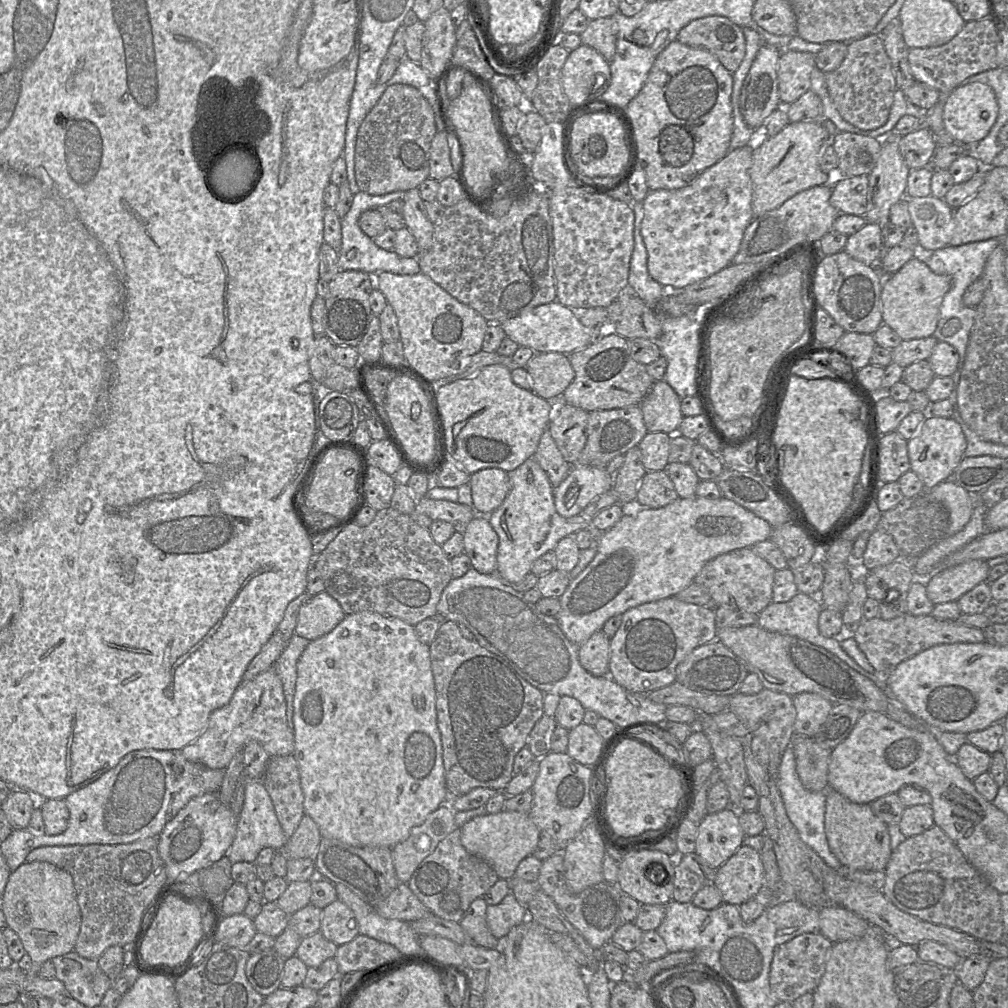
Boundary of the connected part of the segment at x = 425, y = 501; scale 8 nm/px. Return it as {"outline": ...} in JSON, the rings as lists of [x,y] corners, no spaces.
{"outline":[[[427,497],[416,499],[416,510],[426,514],[433,521],[449,522],[457,532],[461,533],[464,533],[469,522],[477,515],[472,506]]]}

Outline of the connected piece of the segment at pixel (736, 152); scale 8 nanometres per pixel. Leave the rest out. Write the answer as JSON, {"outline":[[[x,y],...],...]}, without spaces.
{"outline":[[[750,145],[729,151],[713,166],[702,172],[691,184],[681,189],[649,191],[643,204],[641,236],[647,254],[650,276],[668,290],[679,290],[706,279],[729,266],[737,254],[744,232],[754,219],[752,211],[752,183]]]}

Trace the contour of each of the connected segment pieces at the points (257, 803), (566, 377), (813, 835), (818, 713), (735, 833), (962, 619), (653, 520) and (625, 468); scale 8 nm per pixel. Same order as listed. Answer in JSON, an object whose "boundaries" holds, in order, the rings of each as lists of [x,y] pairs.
{"boundaries":[[[[248,778],[245,783],[244,802],[238,818],[236,835],[226,855],[232,864],[241,861],[255,863],[256,857],[263,848],[282,850],[287,840],[262,780]]],[[[542,352],[528,361],[532,391],[546,400],[560,400],[575,377],[569,355],[559,352]]],[[[789,744],[782,756],[779,765],[776,785],[780,792],[786,813],[792,824],[797,829],[802,841],[813,849],[831,868],[843,871],[843,865],[831,852],[825,834],[825,791],[810,791],[806,789],[796,771],[795,755]]],[[[801,692],[793,696],[796,710],[794,730],[796,735],[814,737],[826,721],[833,704],[816,693]]],[[[727,807],[715,813],[706,814],[698,824],[695,853],[713,869],[718,869],[743,845],[745,833],[739,823],[739,812]]],[[[905,612],[892,619],[882,619],[879,616],[873,619],[863,619],[849,632],[855,639],[859,649],[865,654],[867,660],[874,668],[879,677],[888,678],[895,667],[902,661],[939,644],[949,643],[980,643],[984,642],[983,629],[991,624],[990,620],[983,614],[962,613],[956,620],[941,620],[930,615],[914,616]]],[[[698,496],[690,498],[680,498],[671,502],[670,504],[661,508],[648,508],[641,507],[638,510],[631,511],[624,514],[621,519],[613,525],[611,528],[597,532],[595,534],[596,555],[593,560],[587,565],[587,567],[569,583],[567,589],[559,598],[561,609],[559,613],[554,616],[558,624],[565,634],[565,636],[574,644],[581,645],[588,640],[588,638],[595,632],[602,630],[604,623],[615,615],[622,615],[625,611],[630,608],[639,606],[644,603],[655,602],[668,597],[675,596],[678,592],[688,587],[701,571],[704,565],[711,559],[718,555],[728,553],[735,549],[740,548],[751,548],[754,544],[768,540],[772,531],[772,526],[764,519],[756,516],[753,512],[745,509],[741,505],[737,504],[733,500],[721,496],[720,498],[708,499]]],[[[638,445],[629,449],[624,457],[623,465],[614,476],[613,485],[620,505],[636,500],[638,486],[646,474]]]]}

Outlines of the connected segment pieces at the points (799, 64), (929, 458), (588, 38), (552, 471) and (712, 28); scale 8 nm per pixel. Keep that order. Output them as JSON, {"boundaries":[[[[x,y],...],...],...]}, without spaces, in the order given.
{"boundaries":[[[[782,50],[778,62],[780,103],[788,106],[806,93],[811,86],[815,55],[810,52]]],[[[929,415],[921,424],[918,433],[907,441],[910,470],[922,480],[925,490],[951,479],[953,472],[964,457],[967,442],[961,426],[953,418]]],[[[611,17],[590,20],[587,28],[579,34],[581,44],[599,52],[609,63],[616,52],[617,25]]],[[[548,428],[542,434],[533,458],[545,470],[554,488],[566,479],[572,466],[562,456]]],[[[724,16],[693,20],[679,31],[676,39],[710,51],[731,73],[738,69],[746,53],[742,28]]]]}

